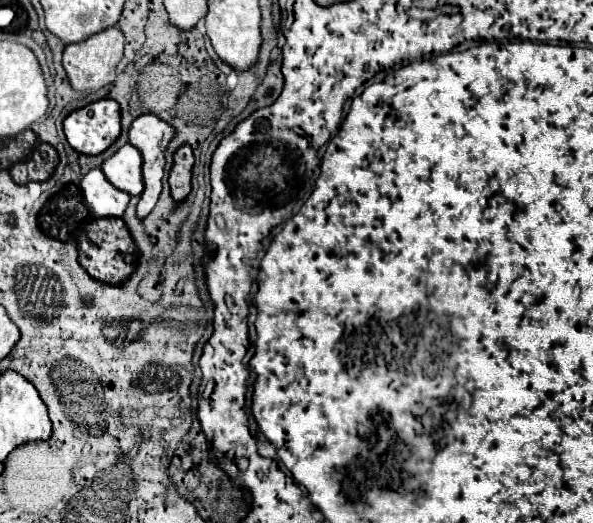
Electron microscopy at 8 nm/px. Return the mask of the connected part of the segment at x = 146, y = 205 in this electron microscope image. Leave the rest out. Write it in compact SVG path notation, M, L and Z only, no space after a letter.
M153 113L137 117L129 129L129 143L135 145L145 159L145 191L141 193L141 201L137 205L137 217L141 219L153 211L161 195L161 179L165 173L165 149L173 137L175 127Z

